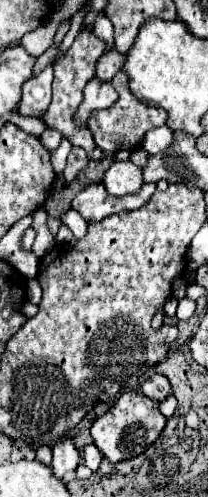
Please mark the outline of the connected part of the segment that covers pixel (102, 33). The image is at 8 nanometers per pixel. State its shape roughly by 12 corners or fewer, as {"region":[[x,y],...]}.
{"region":[[106,16],[94,22],[96,38],[114,50],[114,26]]}

